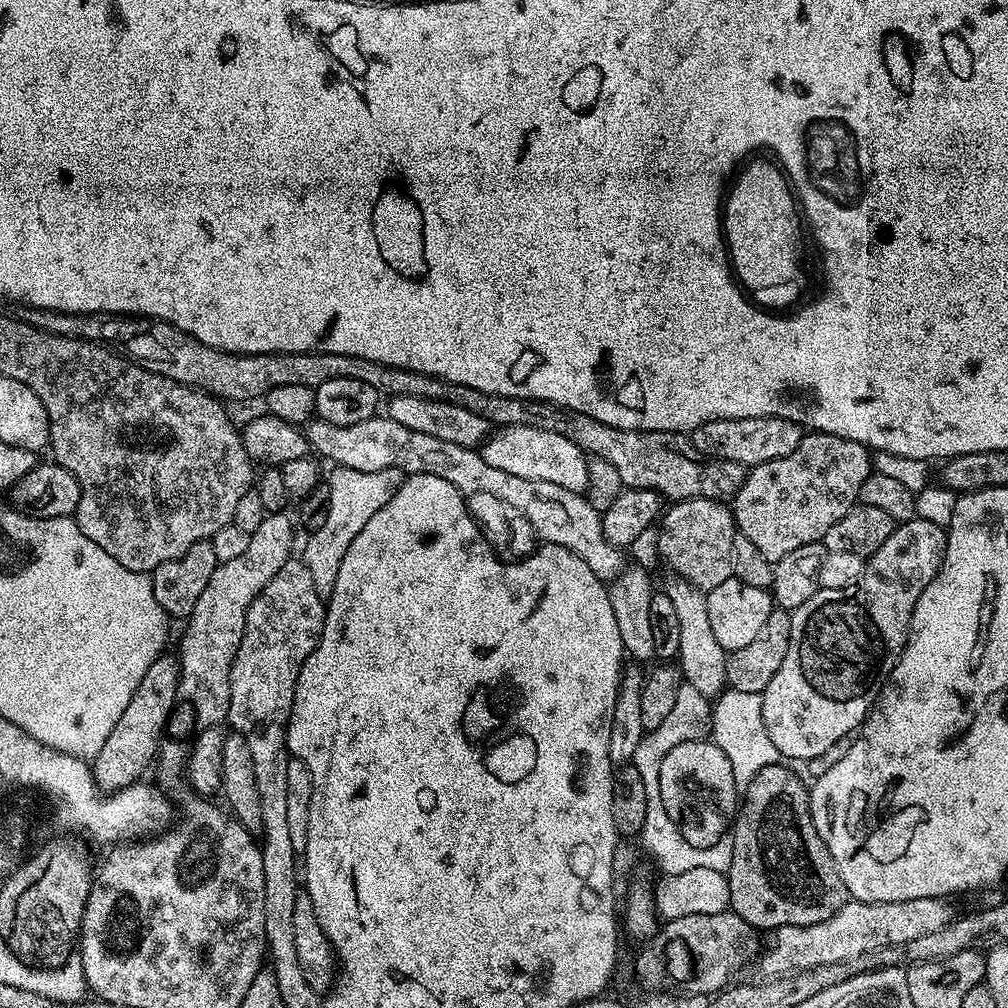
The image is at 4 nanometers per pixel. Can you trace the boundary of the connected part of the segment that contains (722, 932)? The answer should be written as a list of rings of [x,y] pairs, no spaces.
[[[734,911],[718,914],[686,914],[686,918],[669,920],[659,925],[655,936],[643,941],[640,953],[636,956],[636,976],[648,984],[656,984],[664,975],[672,984],[681,988],[681,993],[694,996],[708,996],[729,987],[728,975],[736,972],[756,950],[757,933]]]

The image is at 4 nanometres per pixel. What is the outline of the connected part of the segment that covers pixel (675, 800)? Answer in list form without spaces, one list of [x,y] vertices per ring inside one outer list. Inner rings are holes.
[[[711,739],[687,740],[662,758],[660,791],[666,814],[678,826],[682,838],[695,848],[714,848],[725,839],[738,811],[738,775],[731,770],[726,754]]]

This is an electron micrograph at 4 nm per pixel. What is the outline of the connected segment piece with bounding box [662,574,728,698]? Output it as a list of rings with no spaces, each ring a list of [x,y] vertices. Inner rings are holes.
[[[669,575],[669,580],[662,584],[662,591],[666,598],[674,602],[674,610],[678,614],[678,667],[683,683],[694,686],[698,694],[709,698],[716,698],[725,690],[728,679],[726,678],[726,662],[728,653],[722,646],[718,646],[718,638],[714,638],[714,630],[710,626],[710,610],[706,610],[707,595],[701,588],[695,588],[681,576]]]

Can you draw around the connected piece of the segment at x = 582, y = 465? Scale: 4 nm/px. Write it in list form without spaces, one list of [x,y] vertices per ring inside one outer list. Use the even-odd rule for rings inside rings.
[[[506,426],[496,428],[479,449],[480,457],[506,474],[518,474],[518,478],[534,478],[554,482],[571,492],[581,494],[588,491],[586,462],[588,456],[570,438],[558,431],[547,432],[534,426]]]

